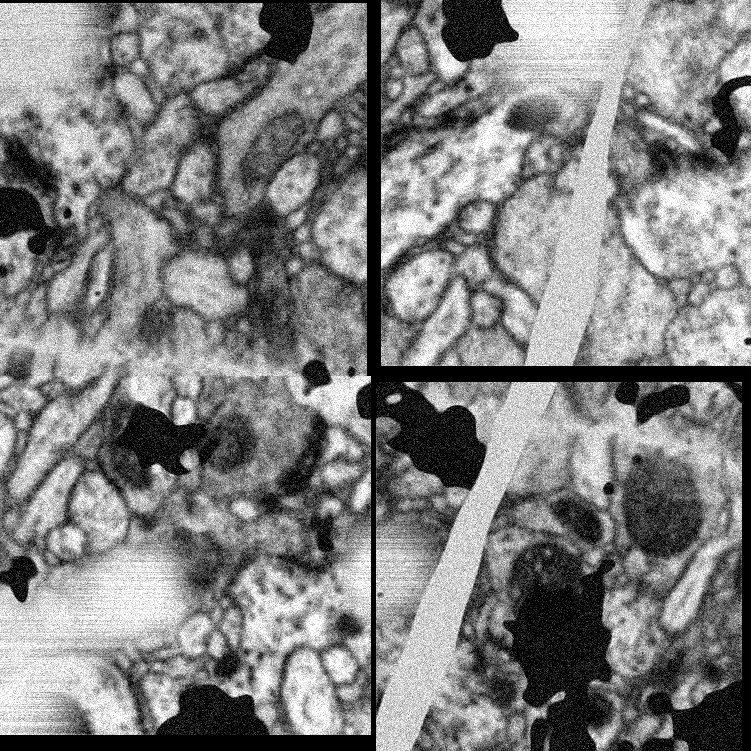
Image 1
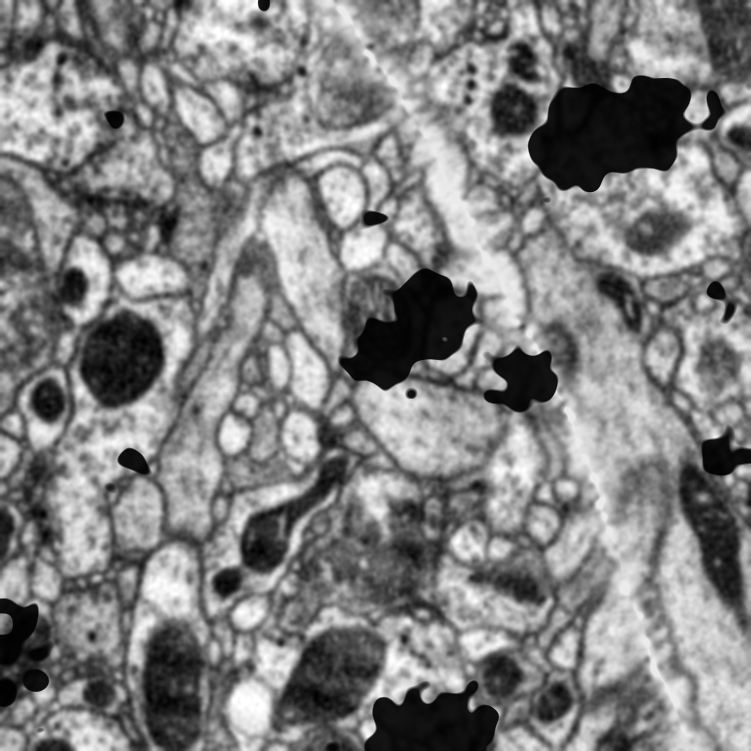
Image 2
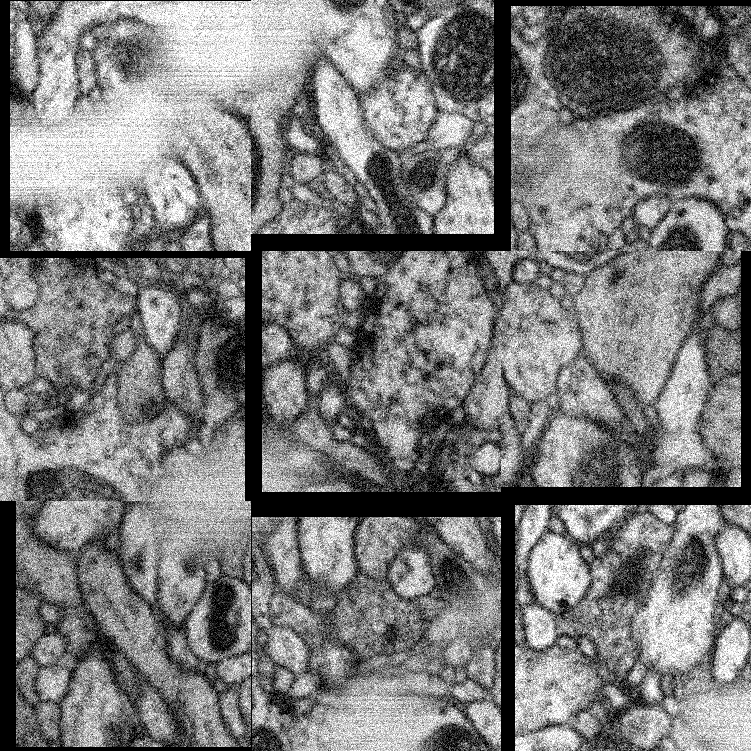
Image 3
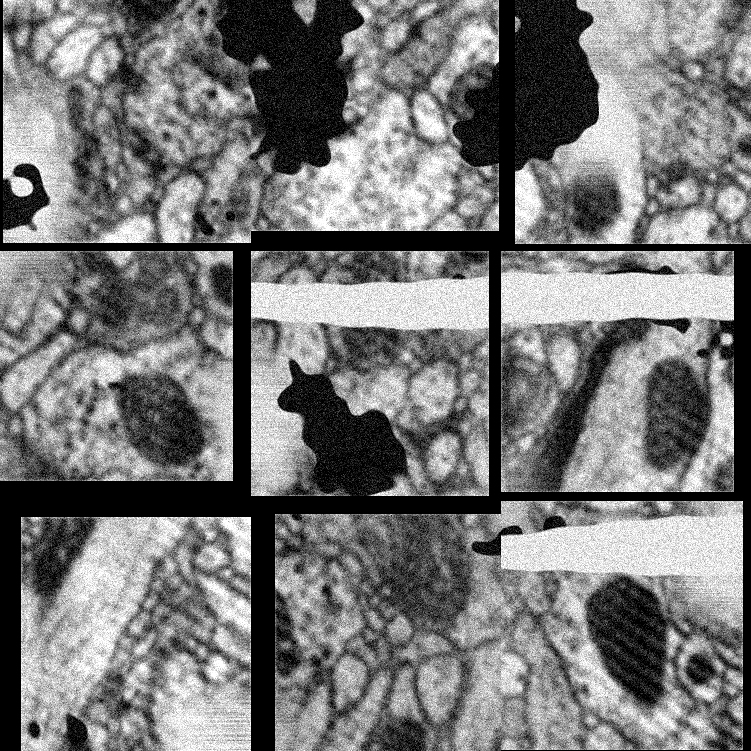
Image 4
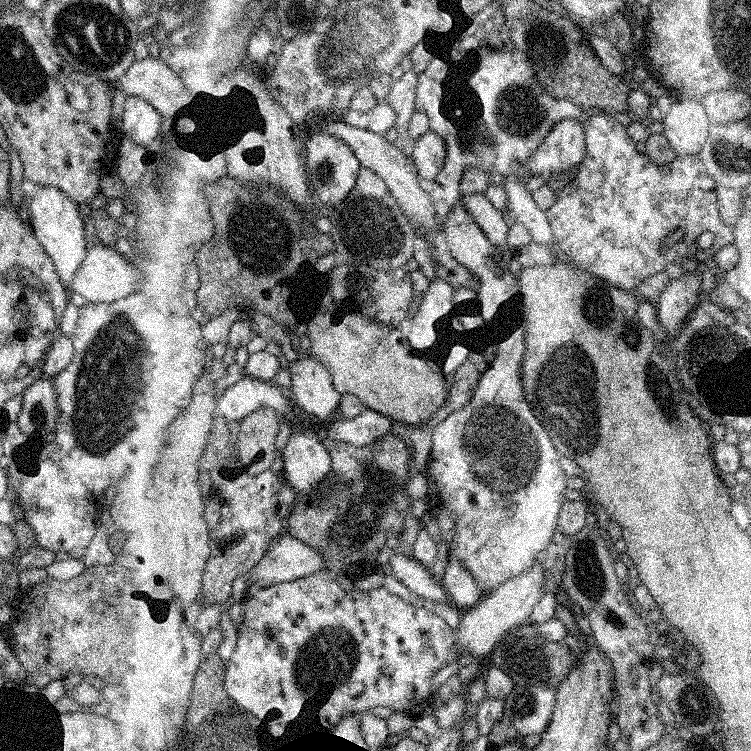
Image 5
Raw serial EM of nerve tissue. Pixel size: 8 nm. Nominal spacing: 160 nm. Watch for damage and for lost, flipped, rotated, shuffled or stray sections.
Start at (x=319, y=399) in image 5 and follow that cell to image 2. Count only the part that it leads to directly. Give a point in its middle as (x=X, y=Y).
(x=311, y=380)

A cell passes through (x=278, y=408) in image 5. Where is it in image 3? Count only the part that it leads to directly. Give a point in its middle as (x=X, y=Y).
(x=52, y=682)

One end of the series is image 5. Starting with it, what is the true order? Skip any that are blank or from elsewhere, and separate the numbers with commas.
5, 4, 2, 3, 1

